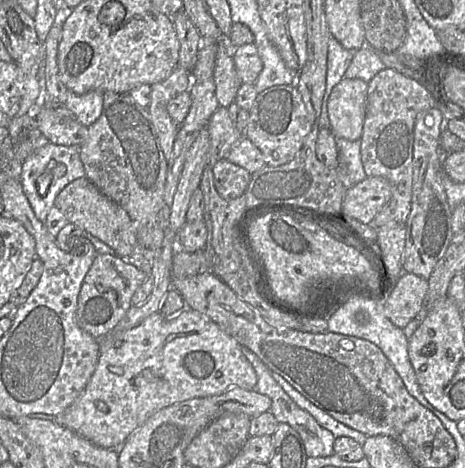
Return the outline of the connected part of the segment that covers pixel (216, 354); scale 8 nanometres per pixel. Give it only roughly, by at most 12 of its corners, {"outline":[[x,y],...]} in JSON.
{"outline":[[202,313],[99,341],[56,423],[119,449],[150,416],[253,390],[241,345]]}

